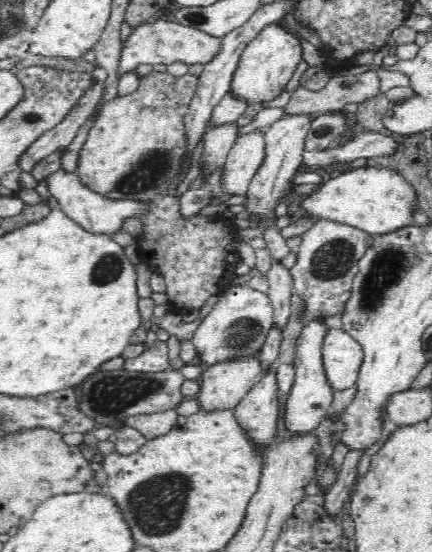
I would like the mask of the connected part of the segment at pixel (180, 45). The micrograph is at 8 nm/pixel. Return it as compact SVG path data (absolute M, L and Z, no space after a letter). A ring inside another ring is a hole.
M153 19L132 30L121 47L121 55L118 63L119 77L129 73L137 64L149 63L152 66L158 63L169 65L176 61L187 65L204 65L213 61L213 58L222 46L222 38L213 37L197 28L179 25L178 23Z

